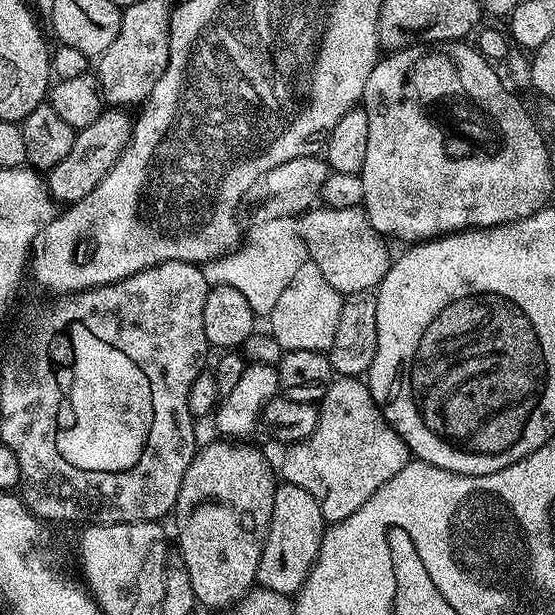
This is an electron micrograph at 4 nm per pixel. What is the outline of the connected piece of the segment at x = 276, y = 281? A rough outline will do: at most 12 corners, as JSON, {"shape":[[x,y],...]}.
{"shape":[[300,220],[262,221],[206,262],[210,287],[268,316],[309,252]]}

